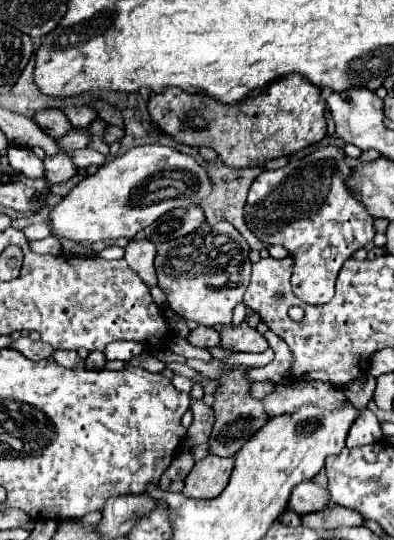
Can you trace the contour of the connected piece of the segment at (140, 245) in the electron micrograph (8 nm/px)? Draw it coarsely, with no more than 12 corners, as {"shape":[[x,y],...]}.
{"shape":[[149,239],[125,247],[127,265],[149,287],[157,285],[155,245]]}

